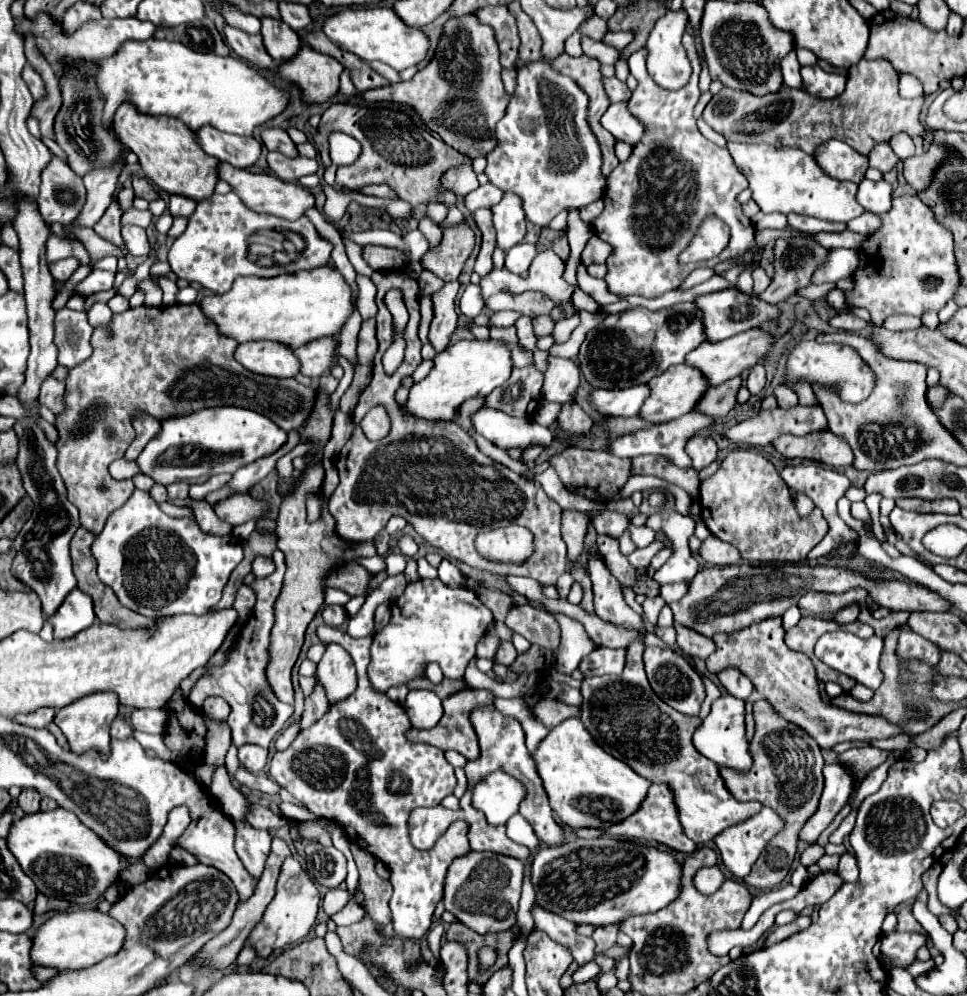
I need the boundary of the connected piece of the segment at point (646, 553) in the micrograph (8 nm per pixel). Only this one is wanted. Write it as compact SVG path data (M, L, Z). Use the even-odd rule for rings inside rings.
M652 542L650 546L646 546L646 548L640 548L640 550L636 550L634 554L630 554L628 556L628 562L634 566L634 568L648 568L650 566L650 558L662 548L664 544L662 542Z

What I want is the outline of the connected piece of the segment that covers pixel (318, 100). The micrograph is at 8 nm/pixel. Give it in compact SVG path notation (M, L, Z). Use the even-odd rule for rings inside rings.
M302 46L292 62L284 62L280 68L280 76L296 84L302 92L304 104L324 104L338 94L340 88L340 74L344 66L324 54Z

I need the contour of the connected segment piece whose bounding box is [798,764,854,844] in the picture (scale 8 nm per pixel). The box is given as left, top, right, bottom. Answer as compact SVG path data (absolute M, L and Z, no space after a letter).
M826 764L824 766L824 792L818 804L818 810L806 822L806 826L800 830L798 840L814 844L820 832L834 820L834 816L842 810L842 806L848 802L852 790L854 790L854 780L850 780L850 774L842 770L838 764Z

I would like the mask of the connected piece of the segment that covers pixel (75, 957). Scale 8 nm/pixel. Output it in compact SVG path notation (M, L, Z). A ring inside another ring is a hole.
M96 908L64 912L64 914L52 916L36 930L32 938L30 958L38 966L50 966L56 970L66 970L66 968L78 970L86 966L94 966L102 958L116 954L122 948L124 936L126 932L122 930L120 922Z

